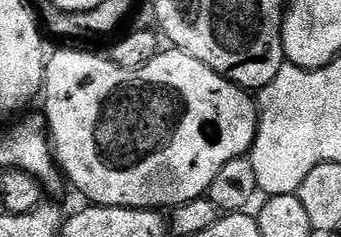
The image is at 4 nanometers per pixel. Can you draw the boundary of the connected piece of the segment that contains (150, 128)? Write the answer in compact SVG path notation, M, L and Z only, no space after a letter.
M66 48L49 57L46 62L46 79L44 81L44 97L46 96L45 123L48 125L48 135L54 149L54 159L61 171L71 182L87 196L89 203L104 208L152 208L155 210L173 210L184 202L192 202L196 198L209 193L216 174L228 162L247 155L254 147L258 134L258 106L255 97L247 89L224 78L215 68L209 68L204 62L192 58L192 54L177 50L159 51L152 62L139 68L116 66L105 55L93 56L90 52L73 52Z

